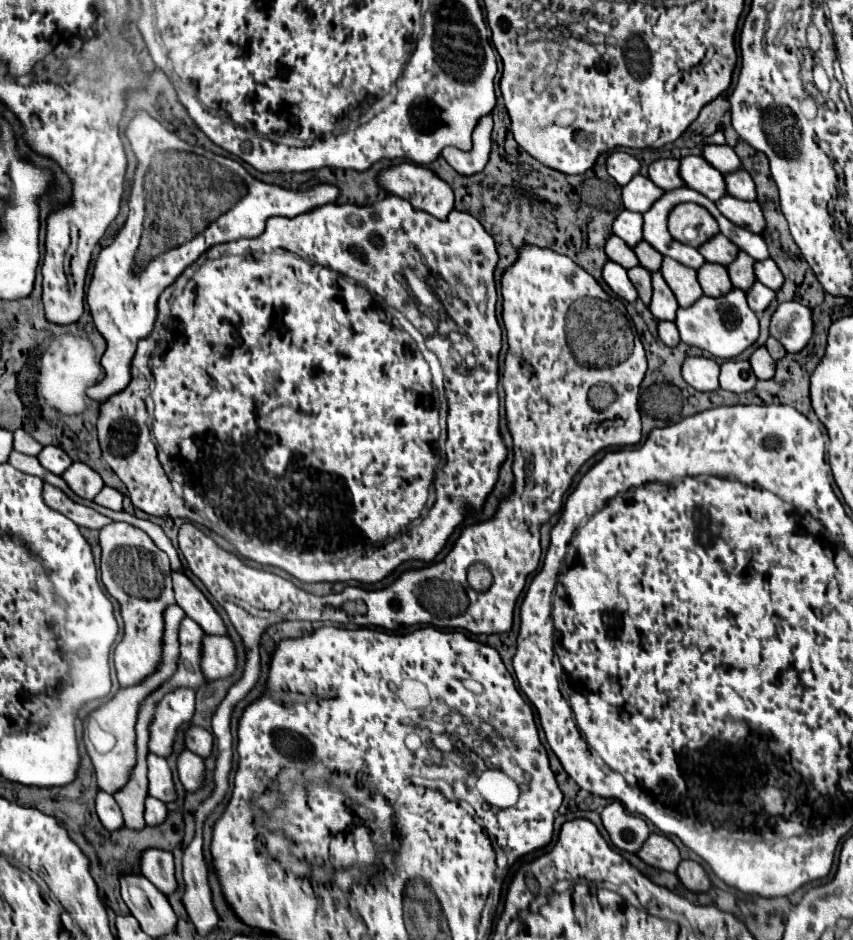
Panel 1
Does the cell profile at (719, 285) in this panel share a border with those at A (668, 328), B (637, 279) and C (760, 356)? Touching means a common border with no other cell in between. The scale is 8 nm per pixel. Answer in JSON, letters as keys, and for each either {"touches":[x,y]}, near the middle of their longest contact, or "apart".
{"A":"apart","B":"apart","C":"apart"}

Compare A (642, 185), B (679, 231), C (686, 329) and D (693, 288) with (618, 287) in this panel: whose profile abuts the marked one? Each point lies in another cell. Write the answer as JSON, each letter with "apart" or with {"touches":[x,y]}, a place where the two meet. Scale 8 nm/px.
{"A":"apart","B":"apart","C":"apart","D":"apart"}

